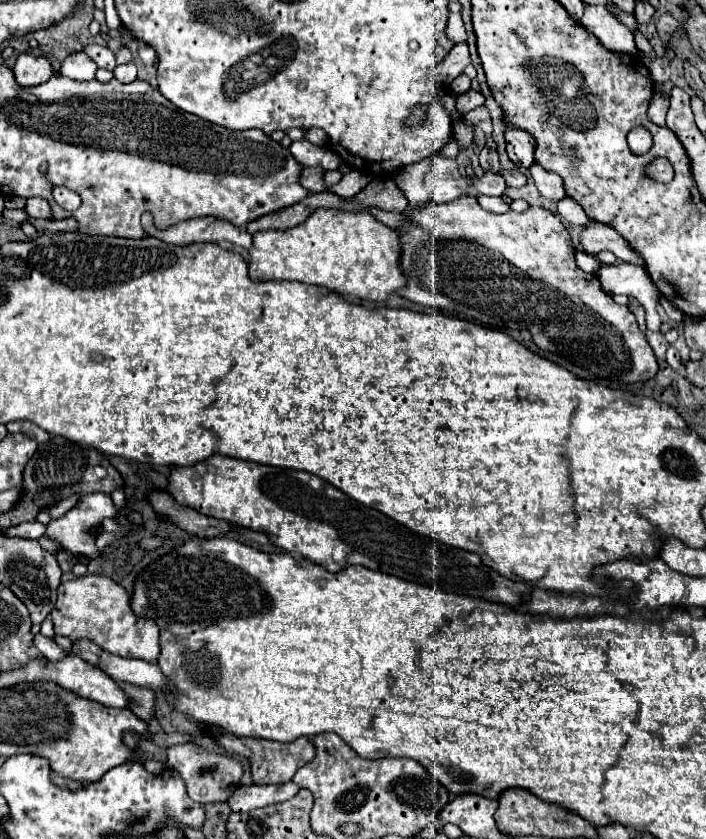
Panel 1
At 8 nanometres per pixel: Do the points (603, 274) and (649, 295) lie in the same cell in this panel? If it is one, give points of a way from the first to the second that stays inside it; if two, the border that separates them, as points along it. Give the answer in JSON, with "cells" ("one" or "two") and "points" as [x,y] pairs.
{"cells":"one","points":[[628,284]]}

